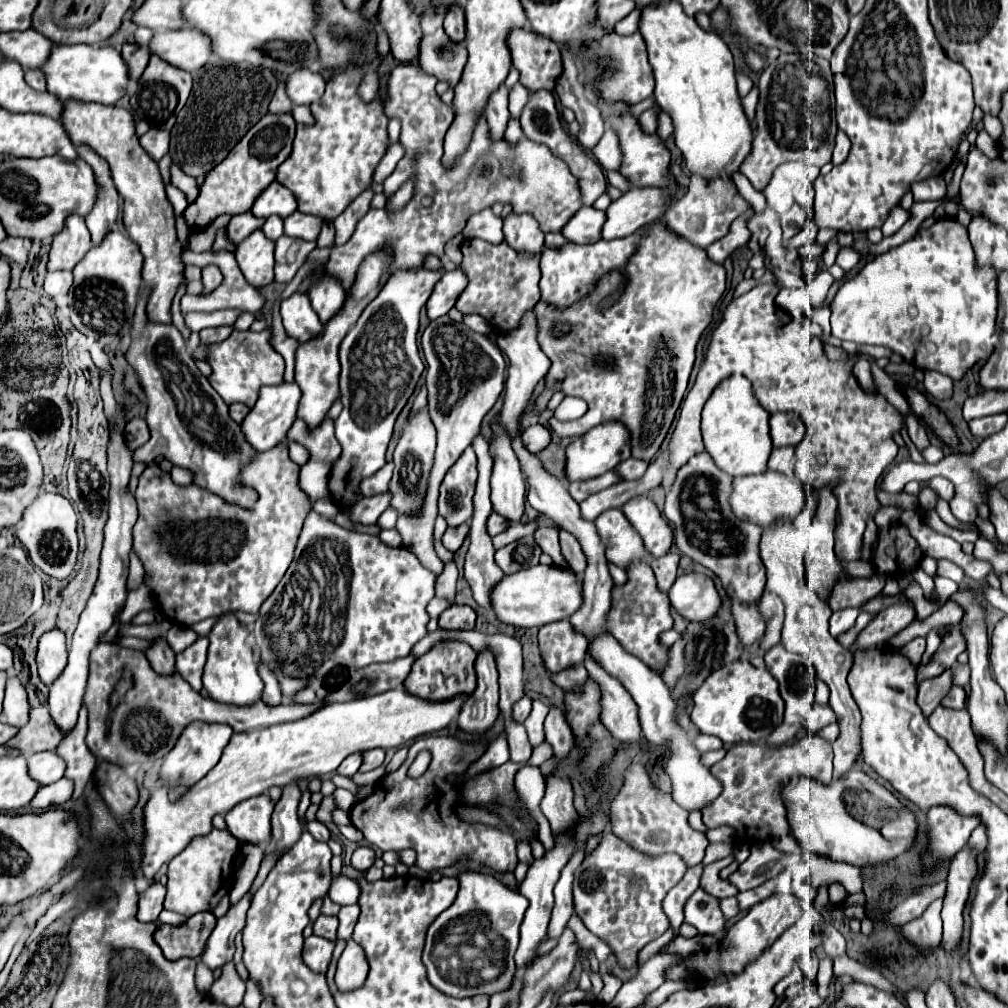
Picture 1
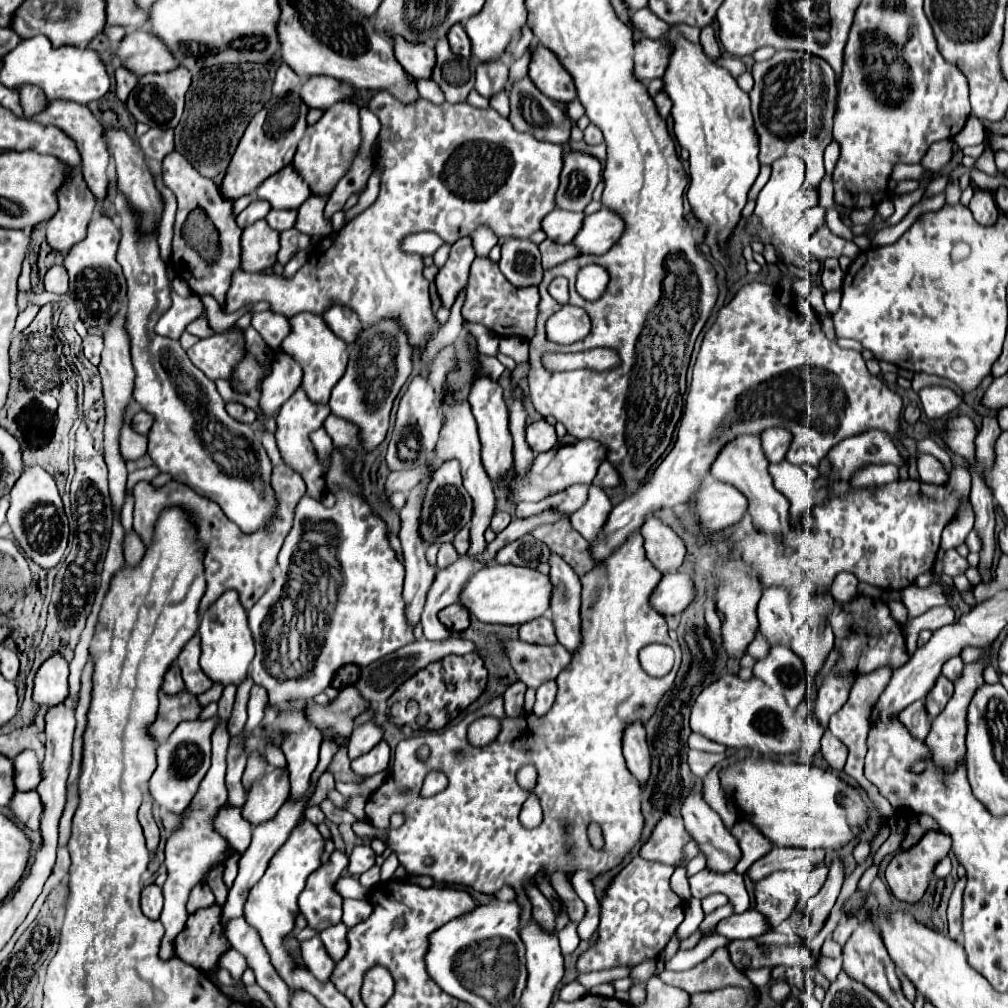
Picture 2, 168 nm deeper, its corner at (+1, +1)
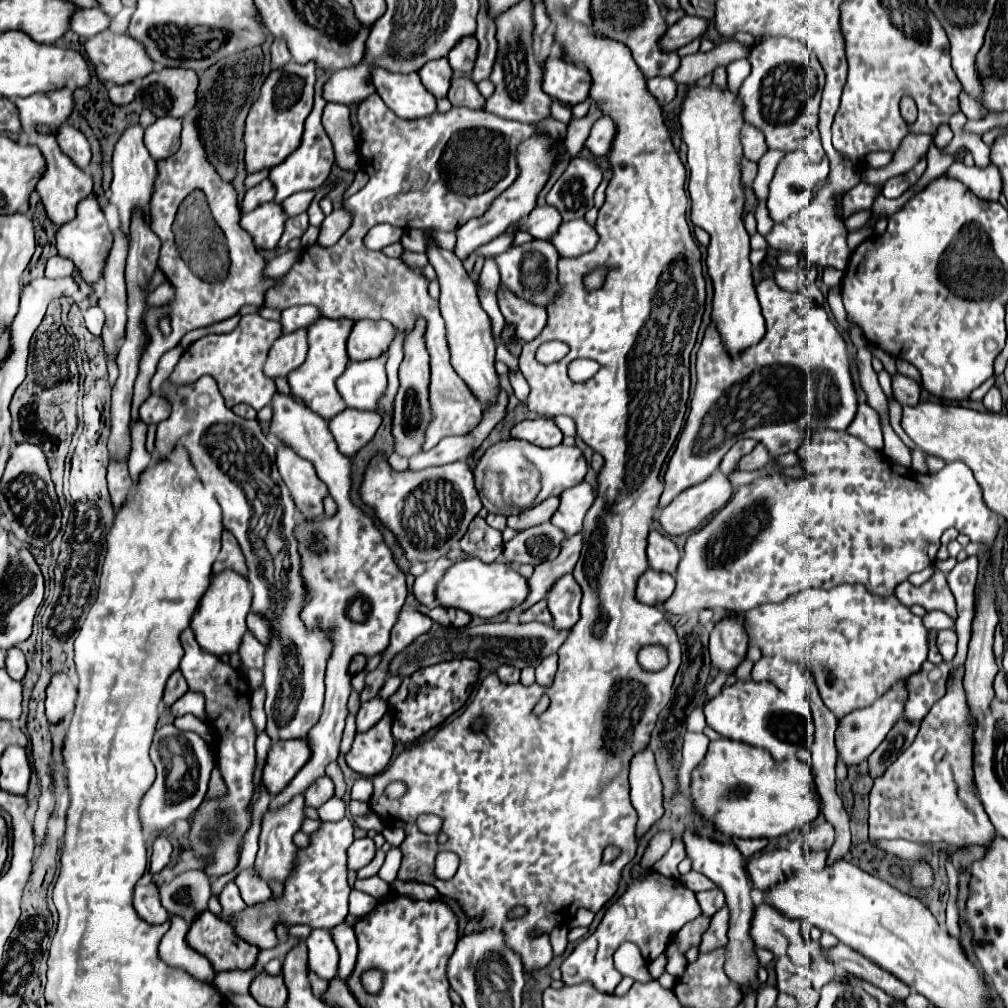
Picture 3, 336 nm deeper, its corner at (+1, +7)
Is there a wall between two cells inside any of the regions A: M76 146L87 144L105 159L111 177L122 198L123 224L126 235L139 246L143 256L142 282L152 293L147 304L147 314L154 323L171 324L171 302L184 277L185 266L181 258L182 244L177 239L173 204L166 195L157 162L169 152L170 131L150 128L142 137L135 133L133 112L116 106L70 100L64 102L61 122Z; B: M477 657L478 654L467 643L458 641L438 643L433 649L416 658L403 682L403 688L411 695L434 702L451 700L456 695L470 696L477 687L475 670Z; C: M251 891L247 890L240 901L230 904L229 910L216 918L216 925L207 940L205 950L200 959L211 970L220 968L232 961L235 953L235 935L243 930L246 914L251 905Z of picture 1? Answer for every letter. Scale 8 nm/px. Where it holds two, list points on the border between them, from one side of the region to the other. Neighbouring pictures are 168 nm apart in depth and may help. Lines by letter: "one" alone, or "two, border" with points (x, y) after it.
A: two, border (139, 138), (138, 143), (140, 146), (156, 162)
B: one
C: one

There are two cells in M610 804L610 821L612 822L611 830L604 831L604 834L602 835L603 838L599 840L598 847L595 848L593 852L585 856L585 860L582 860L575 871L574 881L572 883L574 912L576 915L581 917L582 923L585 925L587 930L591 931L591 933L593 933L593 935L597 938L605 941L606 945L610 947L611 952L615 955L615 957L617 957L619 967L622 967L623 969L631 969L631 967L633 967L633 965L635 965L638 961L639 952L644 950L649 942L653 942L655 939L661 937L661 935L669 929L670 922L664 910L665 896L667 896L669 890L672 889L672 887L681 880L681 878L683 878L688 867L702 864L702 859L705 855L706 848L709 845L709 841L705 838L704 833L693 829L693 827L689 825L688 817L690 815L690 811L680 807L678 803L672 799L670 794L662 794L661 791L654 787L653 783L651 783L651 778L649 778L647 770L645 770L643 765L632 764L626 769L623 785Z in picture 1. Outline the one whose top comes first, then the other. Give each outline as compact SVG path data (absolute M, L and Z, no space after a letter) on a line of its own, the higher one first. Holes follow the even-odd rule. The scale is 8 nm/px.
M632 764L626 769L623 785L610 804L611 832L633 849L653 856L674 853L688 867L702 864L708 839L689 825L690 811L680 807L670 794L662 794L654 787L643 765Z
M605 830L602 837L598 847L585 856L585 860L582 860L575 871L572 883L574 912L581 917L587 930L610 947L617 957L619 967L631 969L638 961L639 952L669 929L670 922L664 910L665 896L683 878L688 865L674 853L653 856L637 851L623 839L616 837L611 830Z

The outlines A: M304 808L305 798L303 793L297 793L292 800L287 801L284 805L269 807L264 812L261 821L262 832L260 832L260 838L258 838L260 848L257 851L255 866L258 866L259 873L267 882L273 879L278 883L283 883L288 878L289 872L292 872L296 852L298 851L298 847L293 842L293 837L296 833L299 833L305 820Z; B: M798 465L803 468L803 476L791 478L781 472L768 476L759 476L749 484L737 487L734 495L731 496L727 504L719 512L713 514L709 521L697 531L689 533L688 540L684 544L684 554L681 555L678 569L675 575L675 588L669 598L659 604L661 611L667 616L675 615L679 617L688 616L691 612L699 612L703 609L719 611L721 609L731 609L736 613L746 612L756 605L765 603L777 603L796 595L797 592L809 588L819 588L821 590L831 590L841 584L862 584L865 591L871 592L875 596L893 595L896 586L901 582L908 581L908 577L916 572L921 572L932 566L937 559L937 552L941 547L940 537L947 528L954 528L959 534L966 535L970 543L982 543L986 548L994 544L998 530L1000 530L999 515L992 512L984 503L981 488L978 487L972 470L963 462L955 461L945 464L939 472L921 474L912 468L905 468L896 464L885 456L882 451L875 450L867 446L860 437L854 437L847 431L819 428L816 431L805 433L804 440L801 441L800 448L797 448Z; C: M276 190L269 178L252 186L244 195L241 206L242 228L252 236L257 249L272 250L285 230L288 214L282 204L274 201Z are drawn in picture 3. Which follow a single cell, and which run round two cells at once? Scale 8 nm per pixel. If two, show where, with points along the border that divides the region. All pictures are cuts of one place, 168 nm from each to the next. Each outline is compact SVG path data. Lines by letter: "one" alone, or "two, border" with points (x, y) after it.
A: one
B: one
C: two, border (273, 201), (265, 201), (253, 209), (242, 213)

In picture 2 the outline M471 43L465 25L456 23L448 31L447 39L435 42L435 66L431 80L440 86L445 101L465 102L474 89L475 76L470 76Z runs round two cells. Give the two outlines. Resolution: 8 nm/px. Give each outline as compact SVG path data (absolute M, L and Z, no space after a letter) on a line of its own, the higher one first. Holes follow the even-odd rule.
M463 23L452 25L447 34L447 42L449 42L450 50L452 50L453 54L465 59L471 58L471 43Z
M447 39L435 42L435 66L431 80L440 86L446 102L465 102L468 93L474 89L475 76L470 76L468 64L470 59L452 53Z

